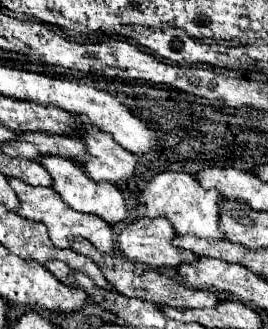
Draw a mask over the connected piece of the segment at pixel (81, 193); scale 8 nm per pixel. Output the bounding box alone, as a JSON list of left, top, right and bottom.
[39,156,127,224]

